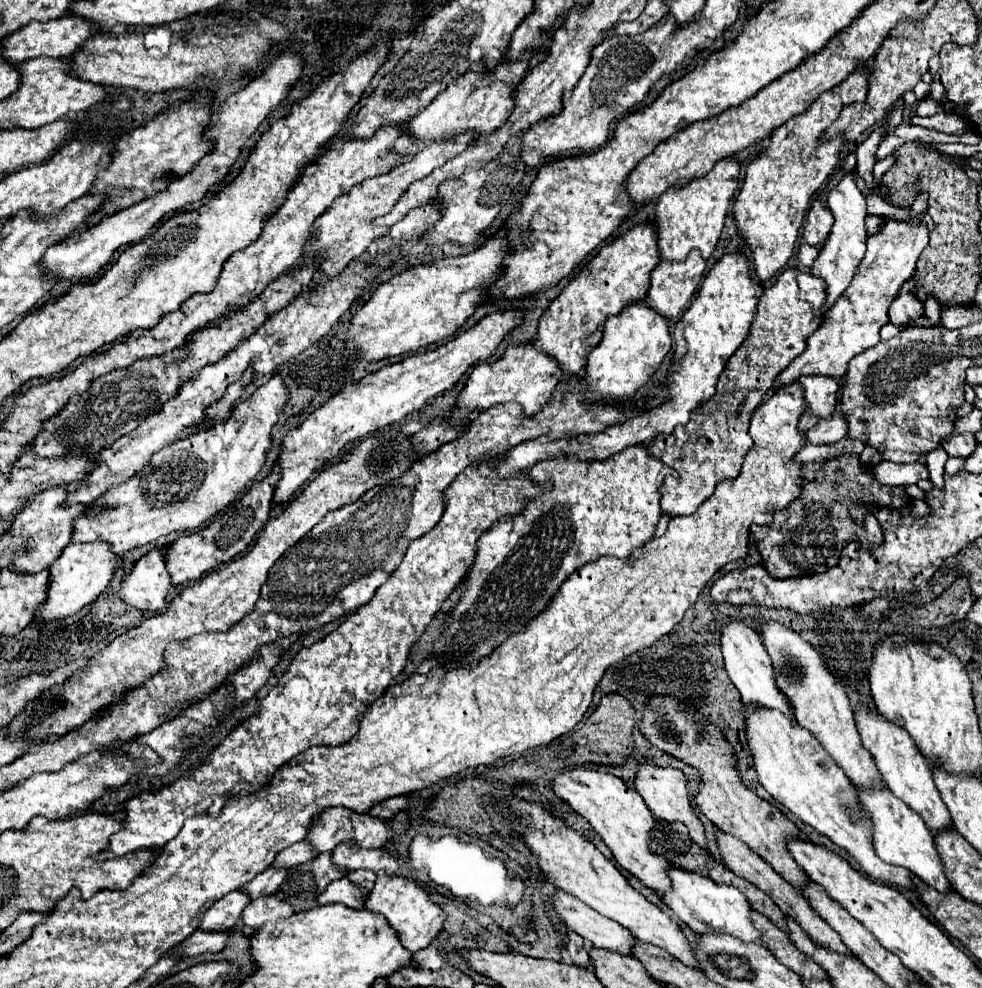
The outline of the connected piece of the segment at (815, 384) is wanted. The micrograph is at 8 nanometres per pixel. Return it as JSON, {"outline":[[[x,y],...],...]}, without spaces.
{"outline":[[[800,377],[798,379],[804,387],[804,399],[806,399],[806,413],[812,417],[830,417],[830,413],[836,411],[838,403],[838,381],[832,377]]]}

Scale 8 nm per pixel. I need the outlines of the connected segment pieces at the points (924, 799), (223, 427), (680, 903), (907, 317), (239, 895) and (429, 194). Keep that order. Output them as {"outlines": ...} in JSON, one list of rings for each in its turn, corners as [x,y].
{"outlines":[[[[858,707],[854,717],[856,717],[860,737],[862,737],[862,745],[872,753],[872,757],[878,765],[878,771],[882,773],[882,777],[886,781],[886,787],[900,801],[910,805],[910,809],[916,811],[924,819],[924,823],[932,829],[932,833],[950,831],[952,821],[950,821],[950,813],[946,809],[946,803],[942,803],[938,787],[934,785],[934,779],[932,779],[932,769],[928,769],[928,763],[922,757],[922,753],[918,751],[918,747],[914,745],[912,737],[904,729],[886,721],[880,713],[876,713],[872,709]]],[[[274,373],[248,399],[234,407],[230,419],[192,433],[158,451],[130,481],[112,487],[98,499],[100,513],[90,509],[90,513],[76,519],[72,541],[108,541],[112,551],[122,555],[124,551],[156,541],[162,535],[200,527],[236,499],[238,493],[262,471],[272,447],[272,427],[288,401],[290,391],[286,381],[280,373]]],[[[678,867],[670,869],[672,879],[672,891],[660,893],[664,901],[670,905],[670,909],[696,933],[728,933],[732,937],[738,937],[742,941],[752,941],[758,945],[764,945],[762,931],[754,927],[752,921],[752,907],[746,901],[746,897],[730,887],[730,885],[718,885],[708,877],[702,877],[698,873],[690,873]]],[[[906,289],[892,301],[888,315],[892,325],[906,327],[924,315],[924,305],[918,301],[918,297],[912,291]]],[[[234,889],[234,893],[228,893],[222,897],[222,901],[216,901],[202,919],[202,929],[206,931],[220,931],[220,929],[230,929],[238,919],[242,917],[244,907],[250,903],[250,897],[242,893],[242,889]]],[[[434,169],[428,177],[414,181],[408,191],[398,199],[398,203],[394,205],[394,209],[378,219],[374,219],[374,225],[384,225],[384,227],[392,227],[394,223],[402,221],[402,217],[406,217],[408,211],[412,211],[414,207],[420,205],[428,205],[434,197],[436,197],[436,187],[442,181],[438,181],[438,169]]]]}

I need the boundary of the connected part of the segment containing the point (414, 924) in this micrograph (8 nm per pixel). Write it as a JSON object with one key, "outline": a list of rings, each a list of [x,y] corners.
{"outline":[[[378,873],[376,885],[370,891],[370,897],[366,901],[366,909],[382,913],[388,919],[388,923],[396,929],[402,945],[410,953],[416,953],[418,949],[424,949],[442,931],[444,921],[446,921],[446,913],[440,909],[440,905],[436,905],[430,899],[430,891],[420,887],[414,879],[400,877],[400,875],[390,877],[390,875]]]}

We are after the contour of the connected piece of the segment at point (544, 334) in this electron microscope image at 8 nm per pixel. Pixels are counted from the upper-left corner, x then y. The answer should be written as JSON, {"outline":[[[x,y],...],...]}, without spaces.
{"outline":[[[636,225],[610,245],[604,245],[544,311],[532,345],[556,359],[564,375],[576,375],[586,365],[588,353],[600,343],[606,317],[618,315],[630,303],[646,297],[650,271],[658,261],[658,235],[652,225]]]}

